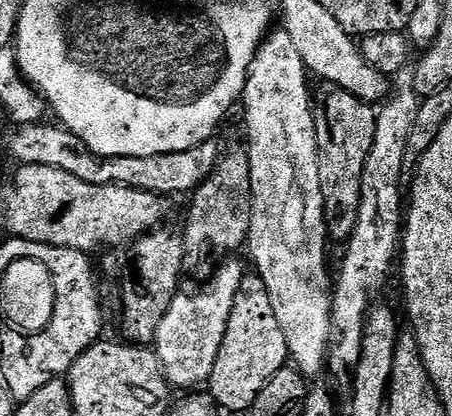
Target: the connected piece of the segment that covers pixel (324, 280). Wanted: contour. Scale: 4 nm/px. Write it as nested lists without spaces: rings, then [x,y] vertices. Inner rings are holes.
[[[284,31],[272,32],[259,47],[259,54],[255,57],[254,64],[251,65],[251,74],[247,77],[247,86],[243,88],[241,98],[242,108],[247,108],[247,137],[251,140],[251,146],[246,146],[245,152],[251,164],[251,200],[255,206],[253,215],[253,227],[251,235],[246,243],[246,248],[251,249],[251,257],[255,260],[258,276],[263,285],[269,291],[269,295],[275,302],[275,314],[279,317],[279,322],[283,328],[284,335],[287,336],[287,349],[293,358],[294,364],[300,370],[319,369],[329,357],[329,350],[333,345],[333,273],[327,270],[327,229],[329,233],[329,218],[327,206],[323,195],[323,176],[319,166],[319,140],[317,139],[317,127],[315,126],[316,110],[311,110],[311,89],[307,86],[309,72],[306,64],[301,59],[300,52],[293,45],[293,40]]]

